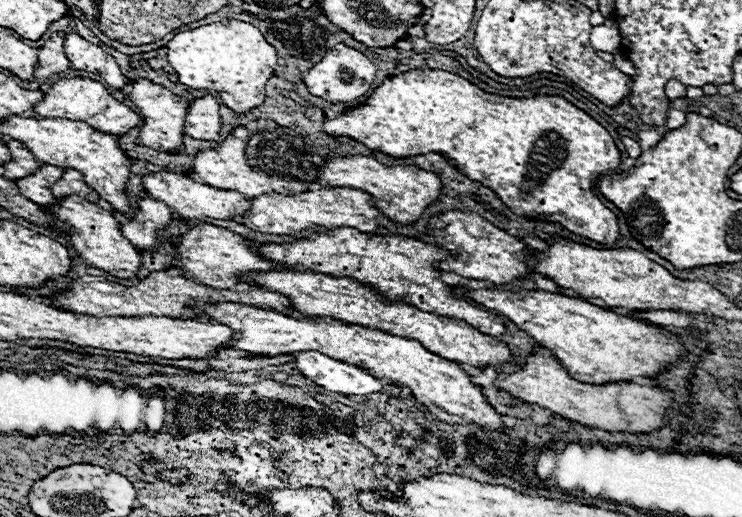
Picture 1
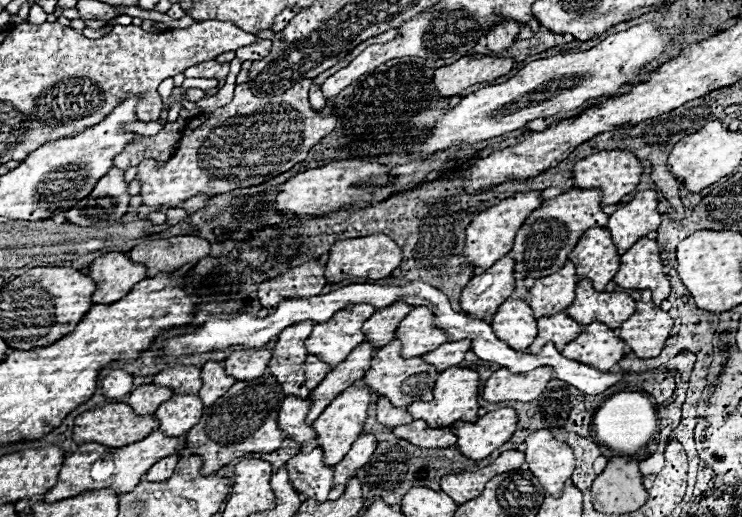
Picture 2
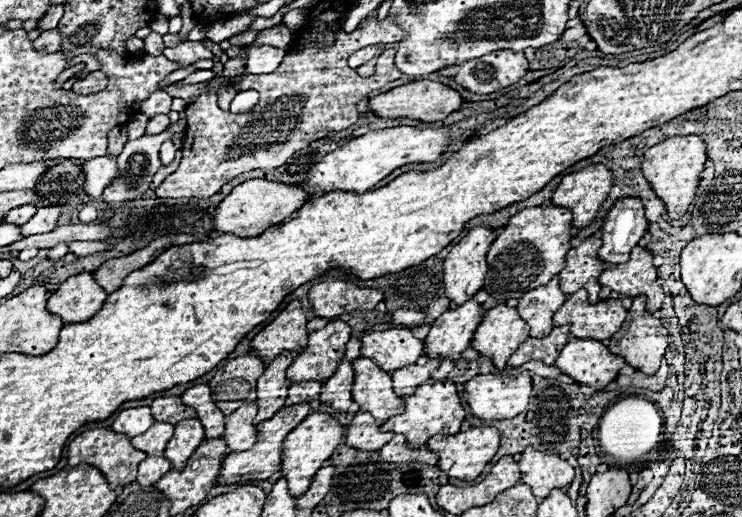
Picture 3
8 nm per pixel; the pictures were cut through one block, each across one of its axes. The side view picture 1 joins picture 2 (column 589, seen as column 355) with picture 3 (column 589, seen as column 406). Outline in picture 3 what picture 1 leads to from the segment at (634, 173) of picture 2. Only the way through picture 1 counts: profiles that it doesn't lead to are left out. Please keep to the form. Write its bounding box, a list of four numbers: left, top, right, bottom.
[552,164,612,228]

